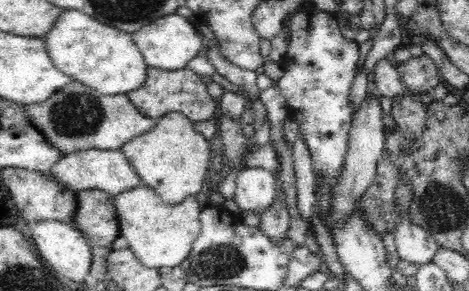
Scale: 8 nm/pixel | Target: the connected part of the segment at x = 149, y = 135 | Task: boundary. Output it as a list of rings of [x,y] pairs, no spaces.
[[[172,112],[156,119],[152,129],[125,143],[121,150],[128,158],[132,168],[140,177],[142,186],[152,188],[154,193],[166,205],[178,205],[188,196],[195,196],[198,192],[207,189],[206,175],[210,170],[210,141],[194,128],[195,123],[179,112]]]

